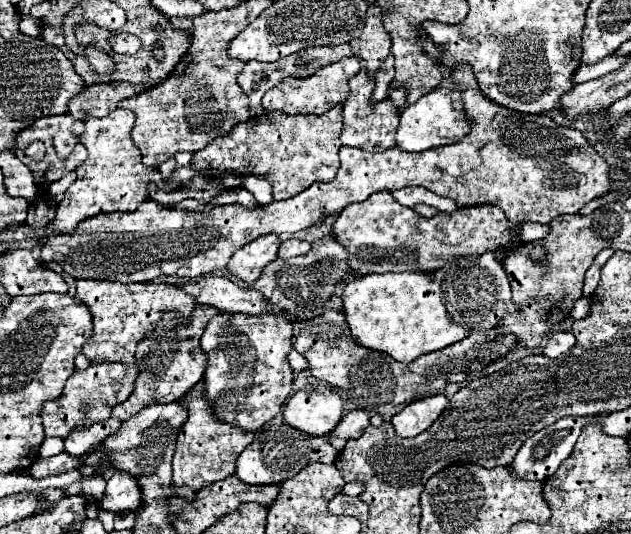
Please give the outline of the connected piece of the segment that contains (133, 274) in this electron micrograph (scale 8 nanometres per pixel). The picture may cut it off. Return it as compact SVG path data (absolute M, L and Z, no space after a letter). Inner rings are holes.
M467 63L457 65L449 71L451 71L451 77L455 79L457 89L461 89L459 93L463 97L463 111L471 125L471 131L453 145L435 147L433 151L423 151L423 153L409 153L409 151L401 151L399 147L385 149L383 153L369 153L357 147L341 147L341 153L339 153L341 167L333 181L313 183L311 187L307 187L305 191L301 191L299 195L291 199L273 201L253 211L241 205L219 205L219 207L213 207L213 211L209 213L187 213L187 211L167 209L155 201L143 201L141 207L133 213L125 211L125 213L113 213L113 215L95 215L93 219L85 219L81 227L77 227L77 231L73 233L49 235L49 243L41 247L41 259L59 263L63 271L69 273L73 279L105 279L105 281L117 281L117 283L151 281L159 275L179 275L179 277L197 279L211 271L225 269L229 263L229 257L235 251L239 251L245 243L257 239L259 235L297 233L301 229L311 227L323 215L337 215L343 207L347 207L347 203L359 203L367 199L367 195L373 195L381 189L397 191L403 187L425 187L437 195L451 197L459 207L483 205L483 203L497 205L499 209L503 209L503 213L507 215L511 223L525 223L525 221L549 223L549 219L555 219L557 215L579 213L589 201L603 197L605 191L609 191L611 187L609 165L593 149L593 145L585 139L581 131L557 125L547 115L517 113L513 109L507 109L503 105L489 101L485 95L481 95L477 79Z

